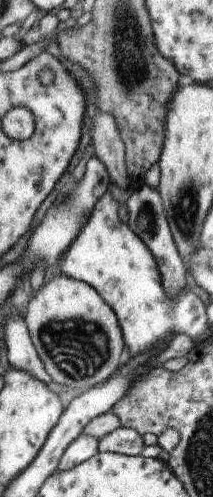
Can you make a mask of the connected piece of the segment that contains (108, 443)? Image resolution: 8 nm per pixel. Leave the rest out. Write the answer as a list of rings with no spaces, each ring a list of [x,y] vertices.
[[[123,426],[106,433],[97,441],[97,452],[113,452],[126,456],[141,456],[143,447],[142,435]]]

